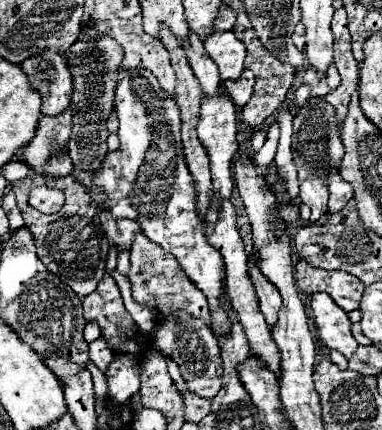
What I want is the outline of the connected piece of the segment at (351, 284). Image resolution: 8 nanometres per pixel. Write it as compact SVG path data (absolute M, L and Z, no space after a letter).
M303 259L295 263L295 283L299 291L313 295L319 291L325 291L333 297L333 301L343 309L343 311L353 311L359 307L361 295L365 285L359 283L353 275L347 275L343 271L323 271L315 267L307 267Z

